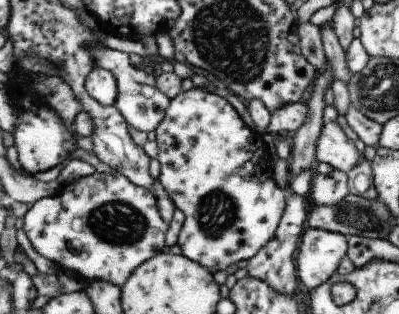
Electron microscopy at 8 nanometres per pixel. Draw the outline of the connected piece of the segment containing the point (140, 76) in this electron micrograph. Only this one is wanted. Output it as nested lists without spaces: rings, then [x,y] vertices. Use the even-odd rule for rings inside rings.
[[[95,44],[95,48],[91,48],[91,50],[93,50],[93,56],[95,56],[95,65],[109,70],[115,76],[115,80],[117,80],[117,98],[114,105],[121,112],[121,116],[125,118],[128,126],[142,132],[155,130],[165,118],[165,111],[170,103],[169,98],[161,90],[157,90],[157,86],[155,86],[156,70],[141,70],[139,67],[131,65],[127,53],[113,50],[107,46],[99,48]]]

